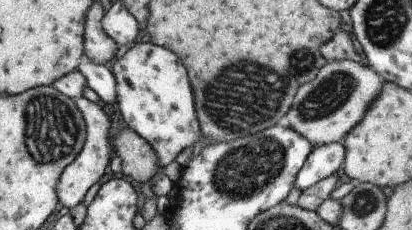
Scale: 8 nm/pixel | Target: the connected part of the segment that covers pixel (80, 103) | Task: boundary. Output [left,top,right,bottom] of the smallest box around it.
[58,97,114,209]

